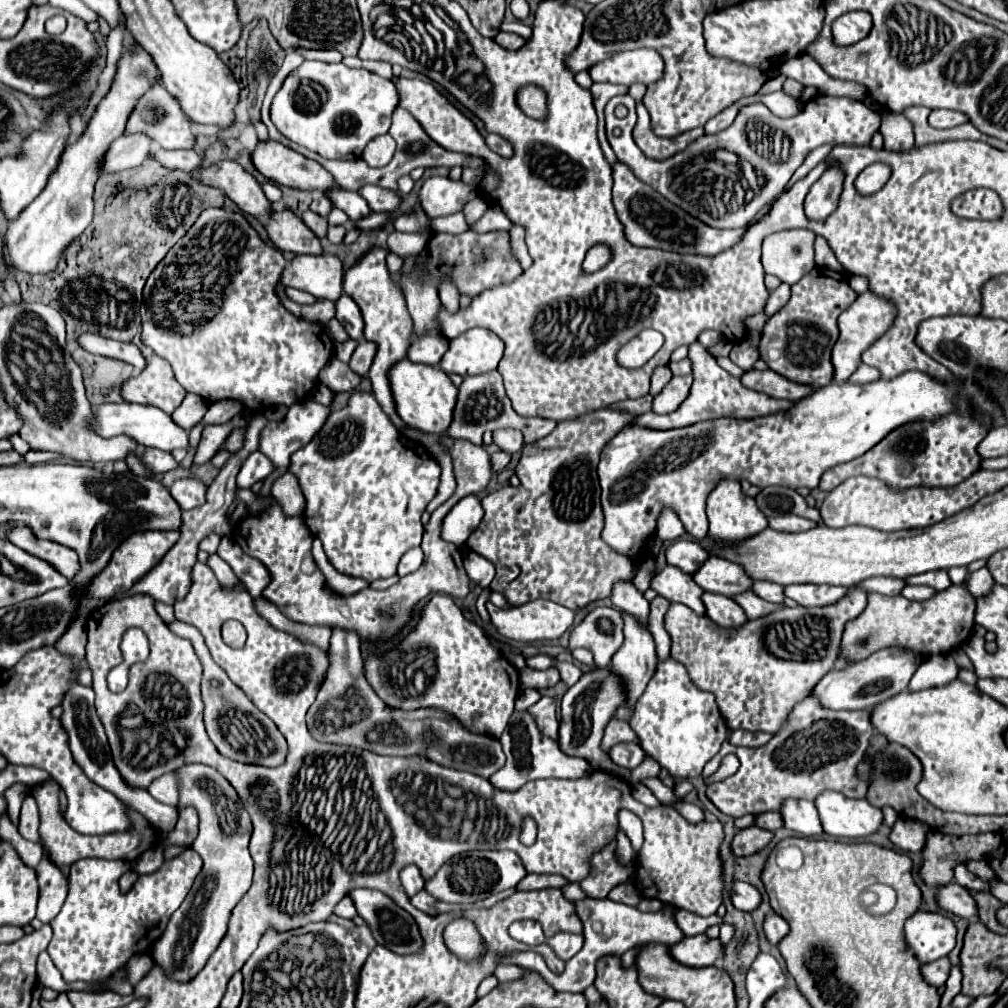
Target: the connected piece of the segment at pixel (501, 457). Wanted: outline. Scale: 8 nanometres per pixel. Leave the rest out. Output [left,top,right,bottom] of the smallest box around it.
[490,452,510,472]

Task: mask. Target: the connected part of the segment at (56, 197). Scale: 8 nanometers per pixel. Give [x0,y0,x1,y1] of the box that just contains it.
[4,44,158,274]

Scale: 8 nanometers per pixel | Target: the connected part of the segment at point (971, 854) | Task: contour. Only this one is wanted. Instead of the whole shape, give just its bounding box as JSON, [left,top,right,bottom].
[922,832,1002,888]

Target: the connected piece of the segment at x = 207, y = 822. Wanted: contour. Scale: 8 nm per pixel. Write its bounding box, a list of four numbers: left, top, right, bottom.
[148,764,252,982]

